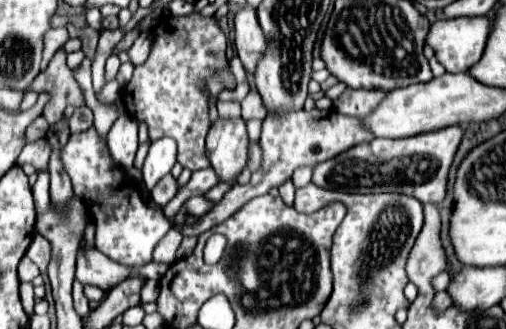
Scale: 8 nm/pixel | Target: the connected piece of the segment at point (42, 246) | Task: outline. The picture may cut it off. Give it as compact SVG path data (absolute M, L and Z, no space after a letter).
M37 234L32 237L32 243L30 243L26 255L28 255L28 257L40 267L42 273L46 273L48 263L50 263L50 251L52 251L52 249L50 249L50 243L48 243L48 240L42 239L40 234Z

